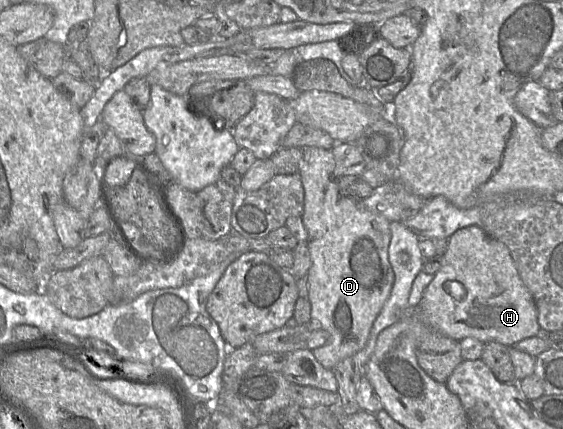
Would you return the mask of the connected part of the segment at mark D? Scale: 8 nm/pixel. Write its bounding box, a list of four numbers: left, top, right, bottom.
[299,147,394,370]

